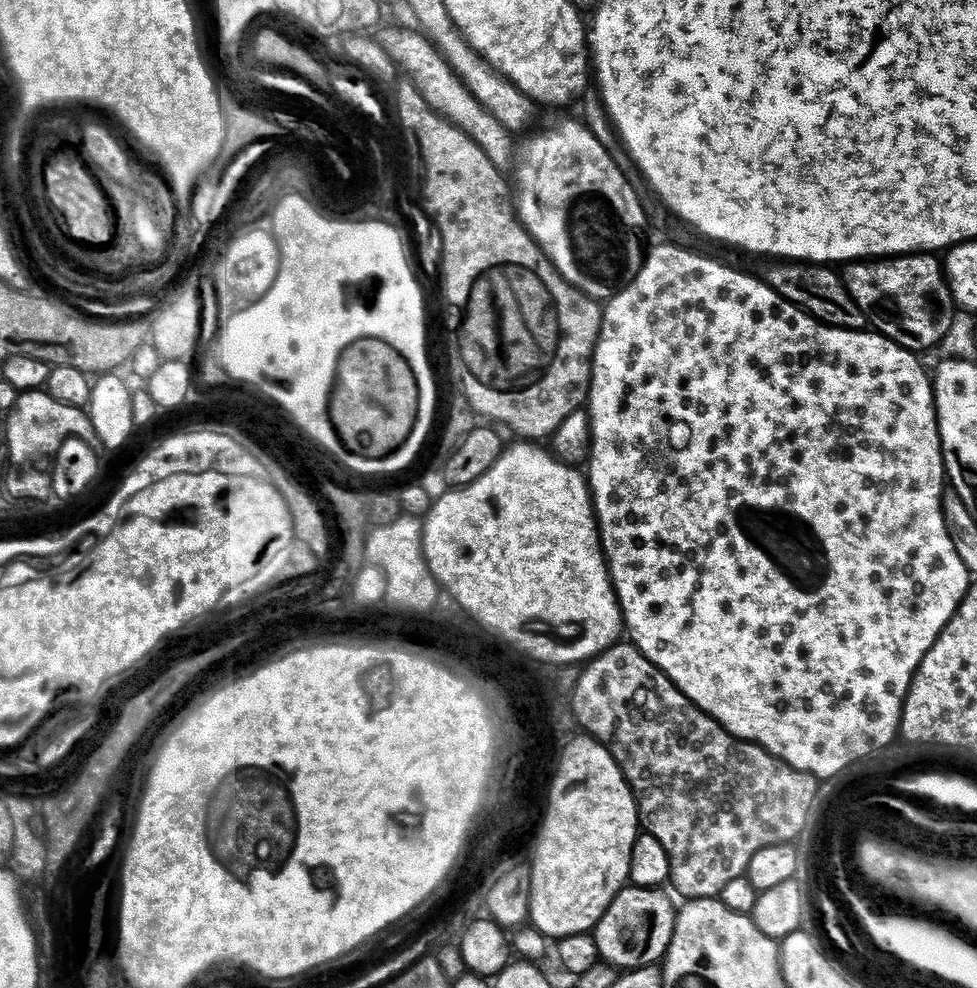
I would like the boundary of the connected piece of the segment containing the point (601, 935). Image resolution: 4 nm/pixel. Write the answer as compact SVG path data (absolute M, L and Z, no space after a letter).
M626 886L614 898L606 914L594 929L601 961L617 970L635 970L659 965L668 954L674 938L677 909L672 909L663 891Z

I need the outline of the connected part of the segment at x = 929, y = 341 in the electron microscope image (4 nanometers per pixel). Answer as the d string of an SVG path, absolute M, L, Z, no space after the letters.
M913 254L852 262L843 269L842 275L846 290L862 310L865 321L898 346L925 354L947 338L958 305L948 289L939 255Z

